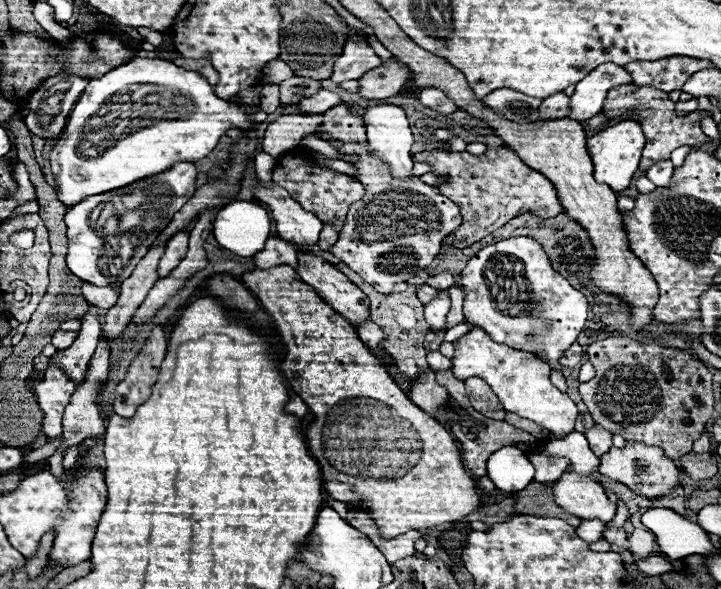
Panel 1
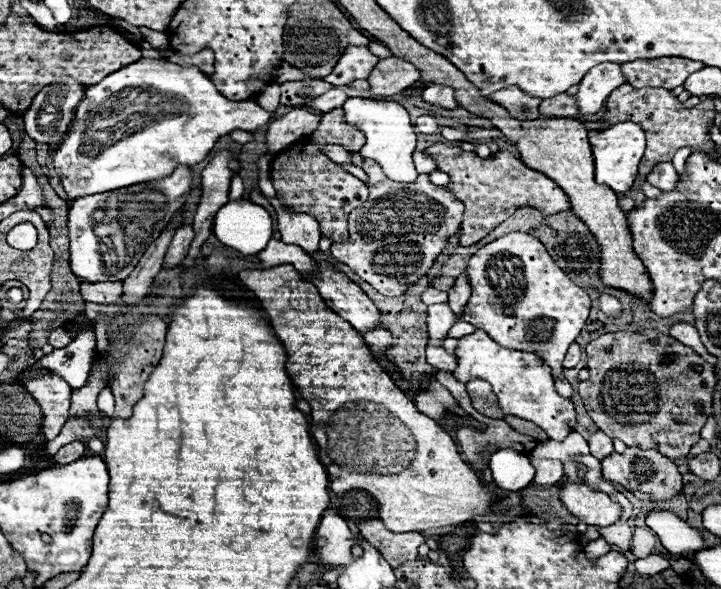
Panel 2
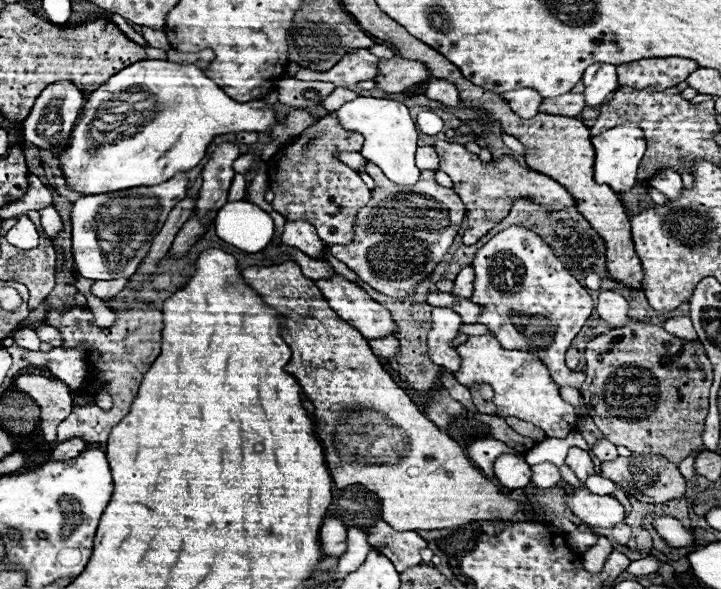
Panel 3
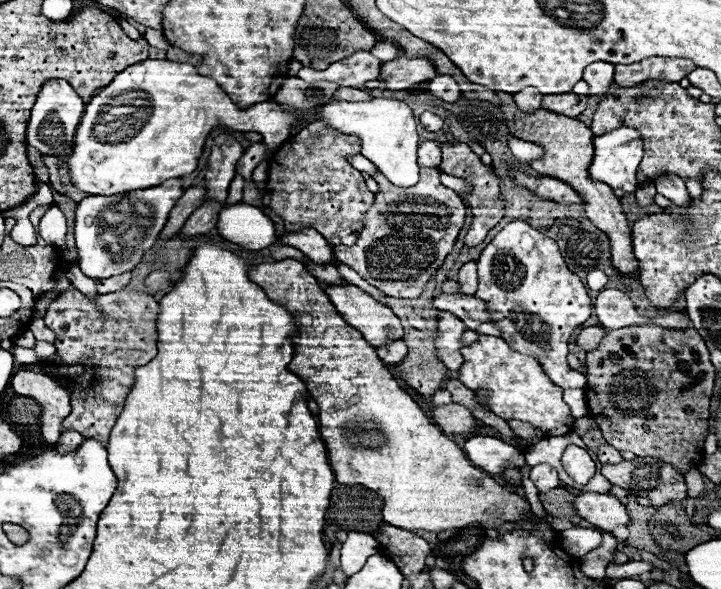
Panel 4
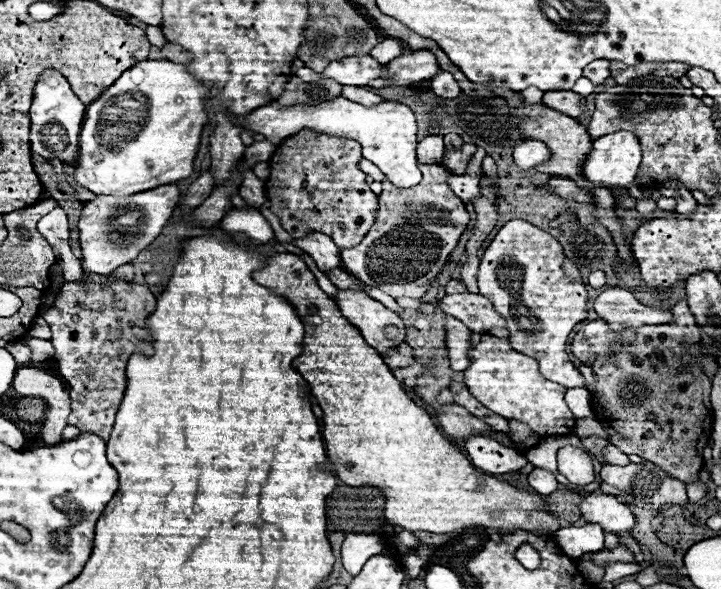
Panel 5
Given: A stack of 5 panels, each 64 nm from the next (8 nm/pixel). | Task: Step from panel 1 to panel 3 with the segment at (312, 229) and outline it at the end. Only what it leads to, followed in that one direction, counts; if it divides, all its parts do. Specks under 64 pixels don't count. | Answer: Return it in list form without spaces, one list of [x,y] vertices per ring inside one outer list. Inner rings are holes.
[[[296,220],[296,222],[286,222],[284,234],[282,234],[282,244],[292,246],[302,250],[310,258],[324,258],[324,244],[316,234],[316,228],[308,224],[306,220]]]

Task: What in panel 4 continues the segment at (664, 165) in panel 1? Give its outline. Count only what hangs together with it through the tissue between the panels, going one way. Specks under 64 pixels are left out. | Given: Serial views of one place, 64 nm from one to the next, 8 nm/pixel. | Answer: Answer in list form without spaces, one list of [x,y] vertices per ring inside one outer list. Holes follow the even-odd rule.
[[[662,176],[662,180],[656,180],[656,192],[672,200],[676,206],[686,208],[690,206],[690,194],[684,186],[684,180],[678,176]]]

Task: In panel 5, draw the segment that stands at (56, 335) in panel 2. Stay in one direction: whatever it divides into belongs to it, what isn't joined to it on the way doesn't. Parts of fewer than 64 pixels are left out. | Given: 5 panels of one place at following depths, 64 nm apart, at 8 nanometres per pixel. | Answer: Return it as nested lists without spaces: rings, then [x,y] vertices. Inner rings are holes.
[[[38,316],[38,320],[34,320],[34,328],[30,328],[30,336],[42,338],[42,340],[50,340],[52,338],[50,328],[48,328],[48,324],[46,324],[46,320],[42,316]]]

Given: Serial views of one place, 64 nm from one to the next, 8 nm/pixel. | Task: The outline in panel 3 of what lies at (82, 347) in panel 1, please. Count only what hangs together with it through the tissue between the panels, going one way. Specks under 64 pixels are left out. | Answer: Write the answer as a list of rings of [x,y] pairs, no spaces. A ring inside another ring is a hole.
[[[52,348],[48,354],[26,350],[22,354],[22,360],[34,366],[50,368],[50,372],[58,380],[68,384],[72,390],[78,390],[86,376],[86,352],[80,348],[74,348],[74,350]]]

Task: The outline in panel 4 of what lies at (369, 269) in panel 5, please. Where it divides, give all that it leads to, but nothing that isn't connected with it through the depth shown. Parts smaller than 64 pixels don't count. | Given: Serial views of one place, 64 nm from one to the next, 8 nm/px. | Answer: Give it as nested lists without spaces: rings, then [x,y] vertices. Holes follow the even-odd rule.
[[[420,168],[420,182],[414,188],[398,188],[390,182],[380,184],[376,202],[366,214],[366,228],[354,246],[334,248],[336,260],[356,270],[386,296],[418,298],[444,258],[452,252],[466,220],[462,198],[440,182],[440,174],[438,168]],[[400,204],[404,212],[394,212]]]

